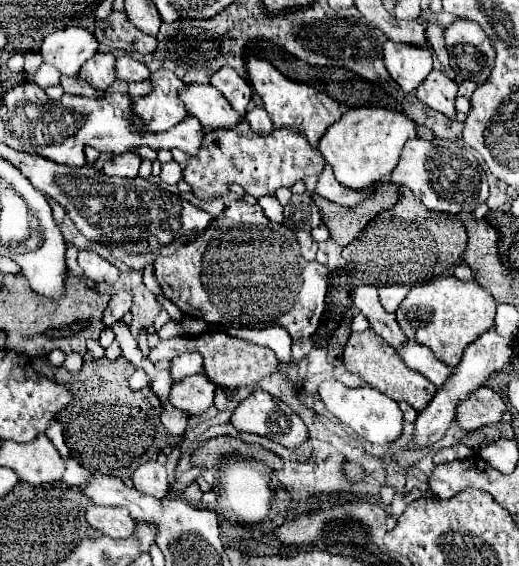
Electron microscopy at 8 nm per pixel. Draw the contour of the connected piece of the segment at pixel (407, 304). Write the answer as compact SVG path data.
M448 276L430 281L437 282L425 282L425 284L417 284L409 290L409 296L403 300L401 308L395 312L397 314L397 322L401 326L401 330L415 342L421 342L425 346L431 346L431 350L435 352L435 356L439 356L439 360L443 360L445 364L449 366L457 366L461 356L463 356L463 350L473 342L477 340L483 332L487 332L491 326L493 326L493 320L495 320L495 300L493 296L481 288L475 280L469 280L469 282L461 282L454 276Z

